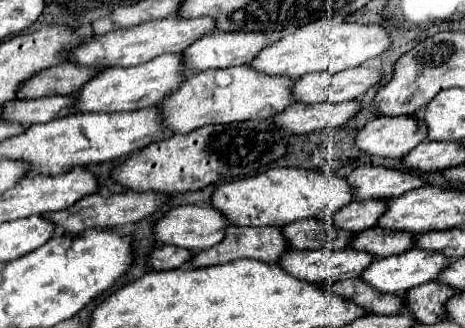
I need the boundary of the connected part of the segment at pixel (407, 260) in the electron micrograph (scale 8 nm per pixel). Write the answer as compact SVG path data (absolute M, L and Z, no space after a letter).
M407 250L389 258L373 260L361 274L361 280L383 294L401 294L413 286L435 280L449 264L445 256L429 250Z

